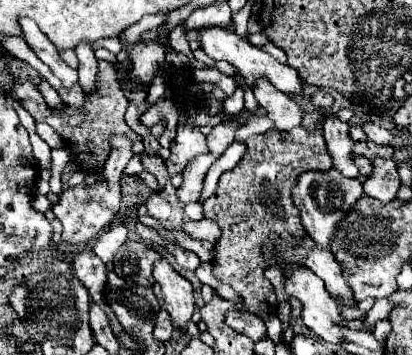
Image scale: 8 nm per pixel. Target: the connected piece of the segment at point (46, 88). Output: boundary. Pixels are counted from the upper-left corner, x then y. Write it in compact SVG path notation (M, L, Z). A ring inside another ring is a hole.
M42 81L42 83L40 83L40 93L44 95L46 103L48 103L52 109L62 109L62 107L64 107L64 103L62 103L60 95L50 87L50 83L48 83L48 81Z

